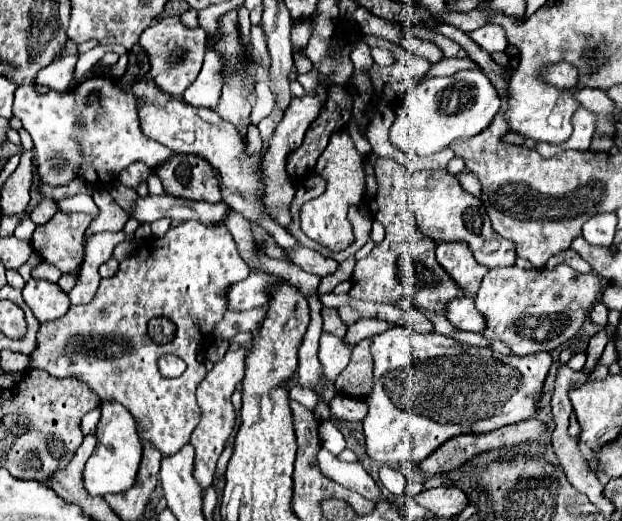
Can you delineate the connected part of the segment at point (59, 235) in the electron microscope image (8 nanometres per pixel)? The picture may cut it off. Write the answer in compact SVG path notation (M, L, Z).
M55 213L33 233L33 247L47 263L57 265L63 273L75 273L83 259L85 229L91 217L85 213Z

